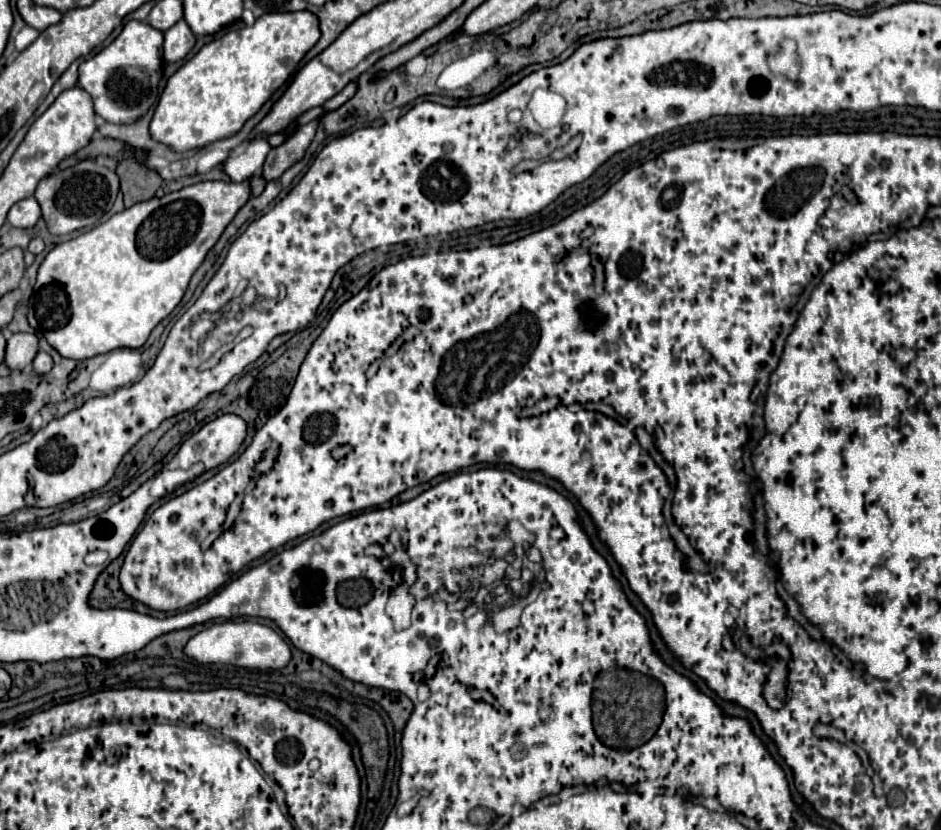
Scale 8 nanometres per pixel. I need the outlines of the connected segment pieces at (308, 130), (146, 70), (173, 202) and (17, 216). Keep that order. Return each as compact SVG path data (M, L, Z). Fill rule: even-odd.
M319 117L315 121L303 125L299 131L295 131L283 145L273 147L269 151L269 155L265 159L265 165L263 165L263 177L267 181L279 179L293 163L303 159L307 147L311 145L311 141L315 137L317 125L319 125Z
M127 21L113 43L79 65L79 87L93 97L97 115L109 123L133 123L155 107L161 93L161 45L161 31L143 21Z
M249 179L241 183L203 181L137 203L91 231L55 245L39 267L33 297L27 303L31 327L43 335L53 349L69 359L89 359L119 347L139 349L153 327L179 305L191 275L249 197Z
M35 197L21 199L21 201L15 203L15 205L9 209L9 213L7 213L7 221L9 221L13 227L19 227L19 229L33 227L39 217L41 217L41 209L39 209L39 203L35 201Z

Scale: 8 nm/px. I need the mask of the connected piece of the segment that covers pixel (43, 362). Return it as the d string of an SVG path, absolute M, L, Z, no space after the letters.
M39 351L37 357L35 357L35 361L33 361L33 367L35 367L37 373L47 373L47 371L51 371L51 367L53 367L51 355L45 353L45 351Z

